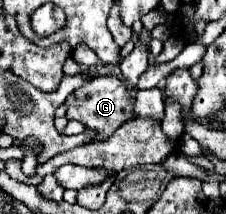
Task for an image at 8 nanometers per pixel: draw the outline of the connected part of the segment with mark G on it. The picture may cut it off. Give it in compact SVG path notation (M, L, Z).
M95 77L93 83L87 83L85 87L79 87L77 91L73 91L67 101L67 119L77 119L81 123L87 125L87 129L95 129L97 139L105 139L105 135L111 135L117 127L121 127L121 123L125 123L127 119L133 117L133 103L135 99L129 95L125 83L117 77Z

